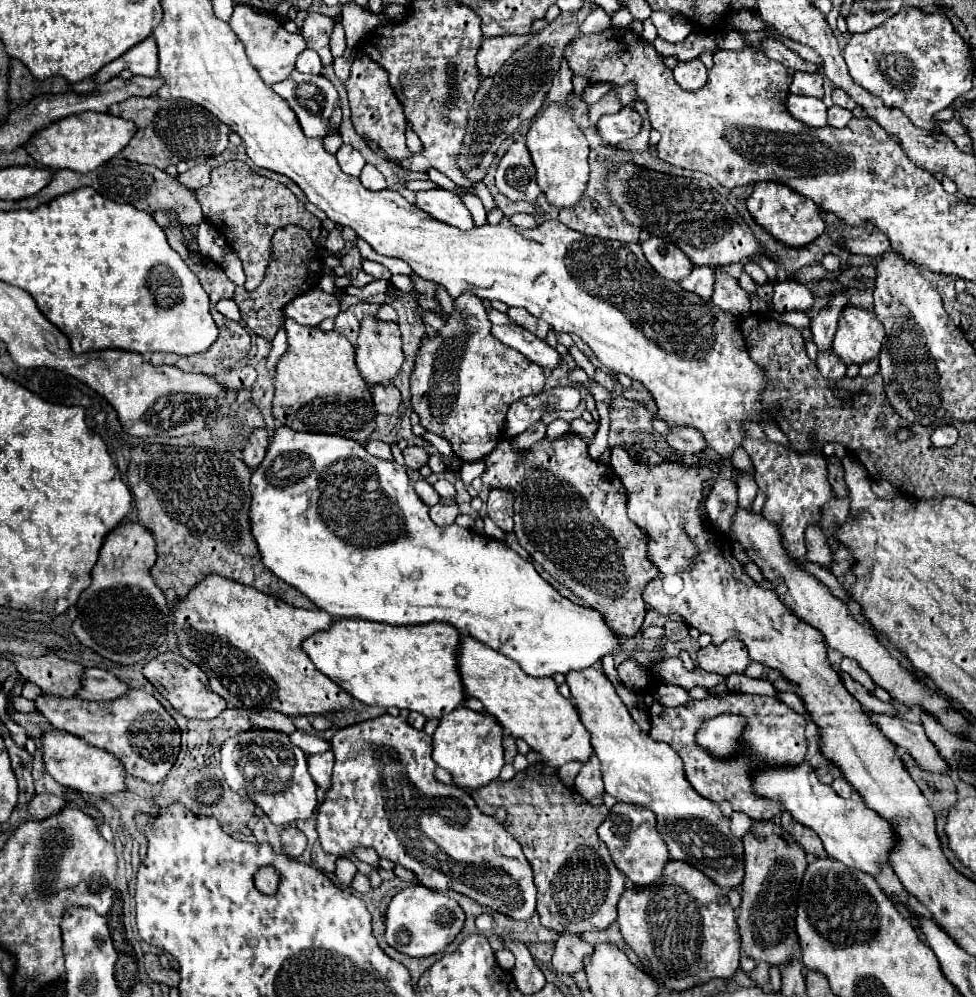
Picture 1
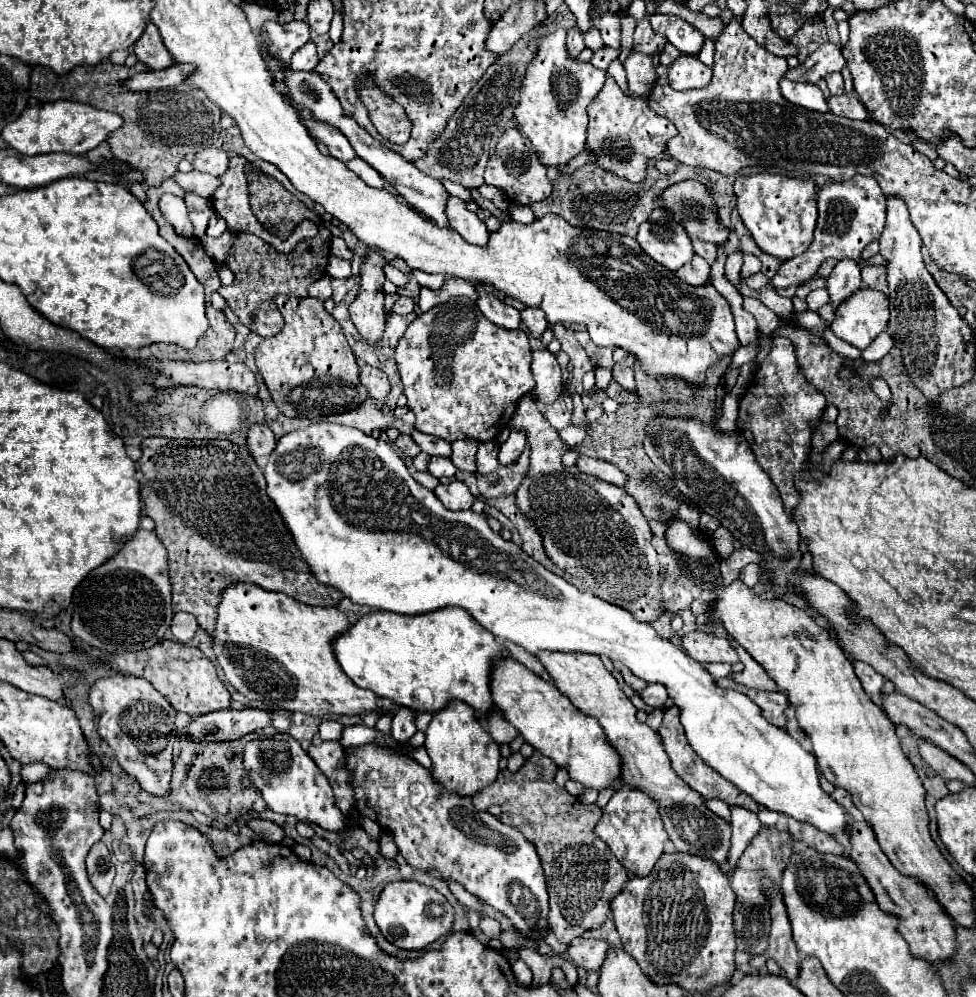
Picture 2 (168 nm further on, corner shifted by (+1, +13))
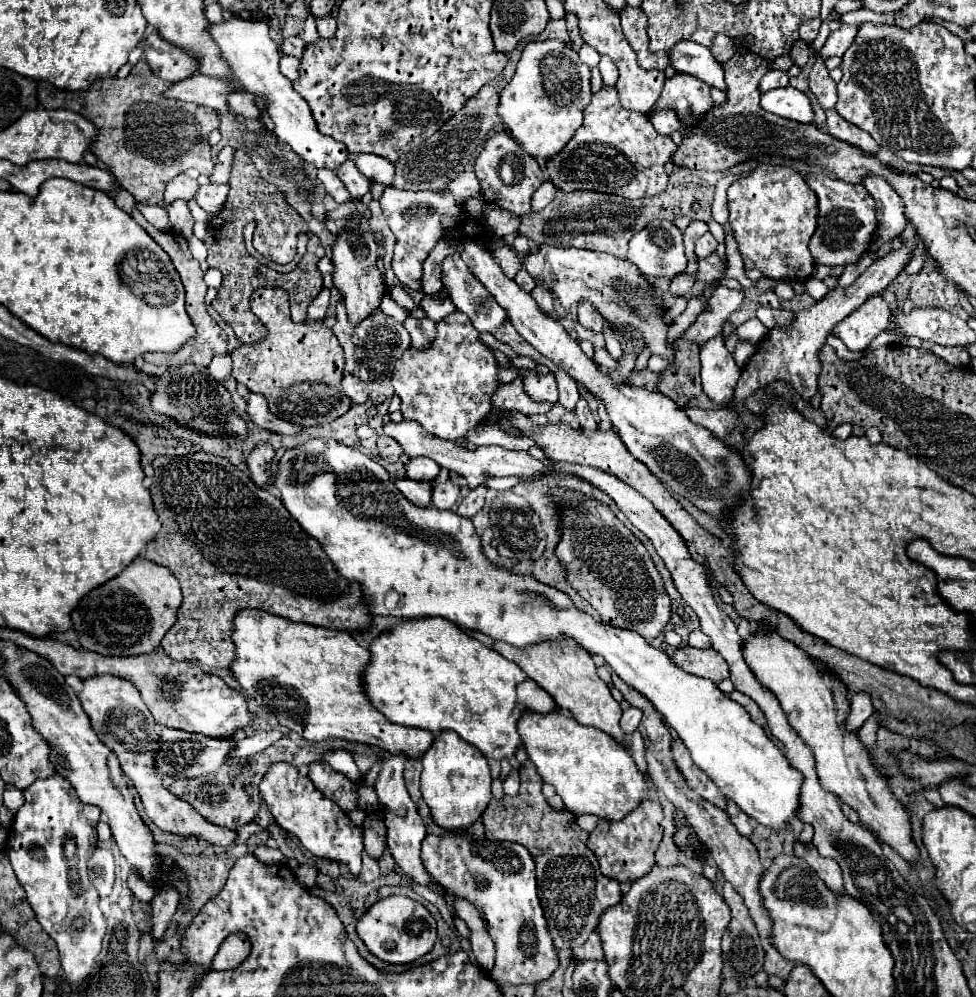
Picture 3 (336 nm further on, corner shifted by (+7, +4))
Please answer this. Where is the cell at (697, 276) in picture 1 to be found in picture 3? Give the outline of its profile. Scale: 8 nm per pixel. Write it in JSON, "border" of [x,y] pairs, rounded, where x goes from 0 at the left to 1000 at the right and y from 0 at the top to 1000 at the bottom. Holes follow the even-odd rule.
{"border":[[[697,274],[697,276],[693,276],[693,278],[689,280],[689,284],[686,284],[686,294],[689,294],[691,298],[703,296],[703,294],[709,290],[711,284],[713,284],[713,278],[711,278],[711,276],[707,276],[707,274]]]}

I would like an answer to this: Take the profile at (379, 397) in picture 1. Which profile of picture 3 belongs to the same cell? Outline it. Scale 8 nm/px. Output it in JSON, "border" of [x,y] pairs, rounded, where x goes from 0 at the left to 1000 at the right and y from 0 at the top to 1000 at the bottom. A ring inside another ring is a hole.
{"border":[[[352,376],[350,380],[355,396],[361,400],[361,404],[375,404],[377,402],[377,388],[371,380],[365,380],[363,376]]]}

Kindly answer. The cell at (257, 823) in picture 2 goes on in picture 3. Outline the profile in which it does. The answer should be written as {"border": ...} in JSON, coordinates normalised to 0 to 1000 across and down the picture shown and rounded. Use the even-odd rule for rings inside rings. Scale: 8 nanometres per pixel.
{"border":[[[98,677],[86,683],[86,691],[82,695],[82,705],[88,717],[94,723],[94,731],[102,739],[102,743],[115,751],[123,763],[127,777],[139,789],[143,803],[148,807],[150,817],[168,834],[184,836],[184,838],[201,838],[209,840],[213,846],[221,846],[225,850],[240,848],[244,836],[234,834],[234,829],[213,825],[203,813],[199,813],[191,803],[176,797],[168,787],[166,779],[160,773],[160,753],[164,751],[164,735],[166,729],[156,721],[150,705],[143,701],[139,689],[123,679],[115,677]]]}

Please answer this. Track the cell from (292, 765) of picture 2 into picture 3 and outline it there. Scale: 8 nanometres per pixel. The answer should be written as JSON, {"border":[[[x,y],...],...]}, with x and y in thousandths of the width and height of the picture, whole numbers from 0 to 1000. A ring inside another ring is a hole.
{"border":[[[279,765],[266,783],[266,799],[275,807],[283,825],[295,836],[303,838],[309,848],[328,862],[338,862],[357,868],[361,878],[369,878],[369,858],[371,858],[371,831],[367,831],[352,813],[328,797],[322,785],[307,777],[299,765]]]}

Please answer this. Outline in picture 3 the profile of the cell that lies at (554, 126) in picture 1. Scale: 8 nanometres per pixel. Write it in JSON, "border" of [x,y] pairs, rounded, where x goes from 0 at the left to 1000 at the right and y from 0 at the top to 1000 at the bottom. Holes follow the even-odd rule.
{"border":[[[570,39],[545,41],[537,47],[525,81],[512,93],[510,115],[525,139],[541,155],[551,161],[561,161],[596,127],[596,111],[605,99],[605,67],[592,59],[592,53]]]}

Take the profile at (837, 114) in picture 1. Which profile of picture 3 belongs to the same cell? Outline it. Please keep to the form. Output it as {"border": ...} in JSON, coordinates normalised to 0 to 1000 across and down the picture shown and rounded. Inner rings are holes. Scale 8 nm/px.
{"border":[[[857,109],[846,111],[846,115],[848,115],[848,121],[846,123],[848,123],[848,133],[850,135],[855,135],[855,137],[867,141],[867,143],[879,145],[881,149],[885,149],[889,153],[900,153],[902,145],[887,131],[883,131],[881,127],[869,123],[865,117],[857,115]]]}

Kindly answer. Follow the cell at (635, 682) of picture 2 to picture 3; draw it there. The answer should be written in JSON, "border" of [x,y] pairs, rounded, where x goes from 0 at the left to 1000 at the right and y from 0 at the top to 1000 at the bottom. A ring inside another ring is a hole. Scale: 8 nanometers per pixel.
{"border":[[[627,675],[627,685],[629,689],[639,697],[639,701],[648,707],[648,709],[654,709],[660,713],[660,719],[658,719],[658,725],[656,725],[656,735],[660,739],[660,745],[662,745],[662,761],[664,761],[664,775],[672,787],[672,791],[676,791],[689,805],[691,809],[701,815],[703,823],[709,827],[709,831],[713,834],[715,842],[719,844],[719,848],[723,850],[723,854],[727,856],[727,860],[732,862],[734,870],[740,874],[740,878],[744,880],[744,884],[750,886],[750,890],[760,898],[760,902],[764,904],[766,912],[768,912],[768,920],[773,922],[775,930],[777,930],[777,936],[779,936],[779,944],[781,944],[781,950],[785,954],[785,960],[783,960],[783,974],[787,978],[797,978],[801,982],[805,982],[809,978],[809,974],[814,972],[814,966],[803,962],[795,950],[791,950],[791,920],[787,918],[787,914],[783,914],[783,902],[779,902],[779,882],[783,878],[783,870],[779,866],[779,858],[777,858],[777,852],[775,848],[756,836],[756,831],[752,829],[752,825],[748,823],[746,815],[732,809],[730,805],[723,805],[721,801],[717,801],[711,793],[705,791],[701,779],[695,775],[691,763],[689,763],[689,757],[686,757],[686,733],[684,729],[680,729],[678,725],[678,719],[672,711],[668,711],[668,705],[664,705],[664,701],[660,701],[660,697],[656,697],[654,693],[648,693],[648,689],[643,689],[631,675]]]}

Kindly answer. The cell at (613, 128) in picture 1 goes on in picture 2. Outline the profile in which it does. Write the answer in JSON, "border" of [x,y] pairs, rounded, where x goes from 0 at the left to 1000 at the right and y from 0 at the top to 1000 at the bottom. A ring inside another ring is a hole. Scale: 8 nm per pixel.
{"border":[[[621,76],[619,88],[602,106],[602,116],[605,124],[600,150],[617,171],[641,179],[643,183],[658,183],[662,179],[662,162],[678,154],[682,150],[682,142],[695,134],[693,126],[684,119],[670,114],[662,100],[641,96],[627,76]]]}

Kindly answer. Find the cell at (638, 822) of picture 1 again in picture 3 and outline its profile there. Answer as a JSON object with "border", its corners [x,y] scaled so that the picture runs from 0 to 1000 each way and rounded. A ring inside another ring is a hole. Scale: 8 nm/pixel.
{"border":[[[652,731],[645,739],[645,755],[648,755],[648,761],[652,763],[652,767],[656,769],[656,773],[660,775],[662,779],[662,785],[664,785],[664,797],[660,799],[660,803],[656,803],[656,807],[645,813],[639,821],[631,823],[631,825],[623,825],[623,821],[615,821],[611,831],[605,836],[602,840],[602,852],[609,854],[609,858],[613,860],[613,866],[615,866],[615,874],[625,880],[625,882],[631,882],[631,884],[654,884],[658,882],[660,878],[664,878],[664,874],[668,874],[670,870],[670,854],[672,850],[676,848],[678,844],[678,838],[680,838],[680,829],[678,829],[678,809],[672,801],[672,789],[662,773],[664,765],[660,761],[660,743],[658,743],[658,737],[656,733]]]}

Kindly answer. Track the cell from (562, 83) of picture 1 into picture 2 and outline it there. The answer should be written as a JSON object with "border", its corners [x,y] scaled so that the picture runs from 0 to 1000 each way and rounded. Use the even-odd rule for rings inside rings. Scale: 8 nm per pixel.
{"border":[[[590,26],[582,30],[582,40],[580,40],[580,44],[582,44],[582,52],[584,52],[586,58],[590,58],[590,54],[594,54],[594,52],[600,48],[598,38],[596,38],[596,32],[594,32]]]}

